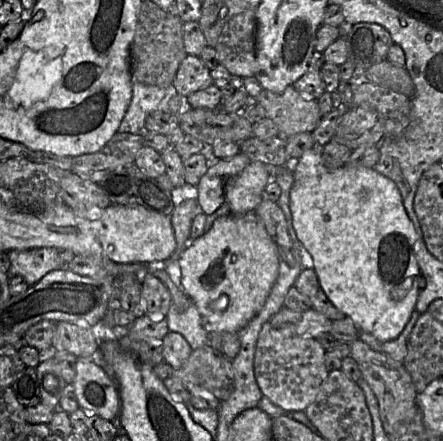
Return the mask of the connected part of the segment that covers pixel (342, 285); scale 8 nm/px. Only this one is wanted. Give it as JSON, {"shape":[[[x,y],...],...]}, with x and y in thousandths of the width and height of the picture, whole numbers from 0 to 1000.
{"shape":[[[711,331],[688,342],[677,358],[657,358],[643,376],[661,390],[664,413],[655,435],[655,472],[661,515],[673,542],[704,580],[707,610],[716,621],[731,664],[749,689],[781,719],[790,721],[810,748],[842,760],[856,773],[894,769],[921,732],[937,703],[948,655],[944,626],[950,621],[939,587],[932,583],[937,519],[912,472],[903,433],[889,410],[851,390],[844,381],[774,376],[763,383],[740,383],[727,363],[729,331]]]}

